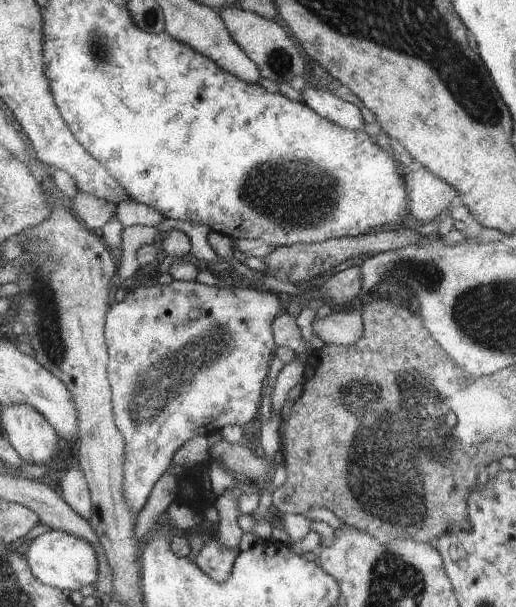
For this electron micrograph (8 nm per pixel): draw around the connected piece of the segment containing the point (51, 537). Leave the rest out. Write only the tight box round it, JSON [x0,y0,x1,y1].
[22,529,99,591]

